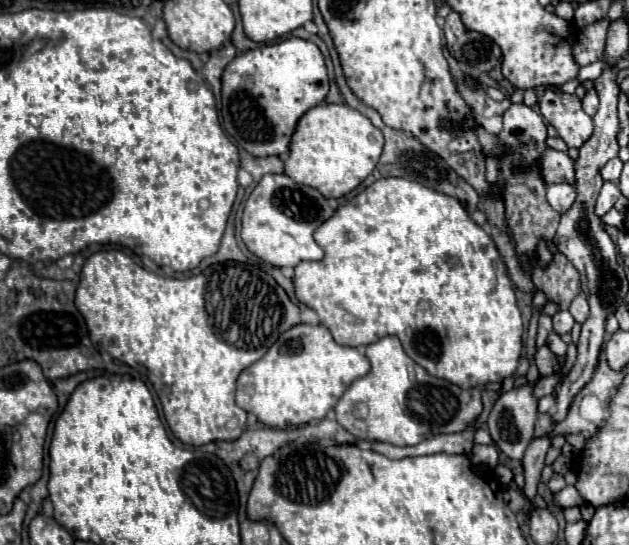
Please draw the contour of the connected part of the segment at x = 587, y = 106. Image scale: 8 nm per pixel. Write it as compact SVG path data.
M590 89L590 91L586 93L586 97L582 99L582 107L584 107L584 111L586 111L590 117L596 113L596 109L598 109L598 95L596 95L594 89Z

